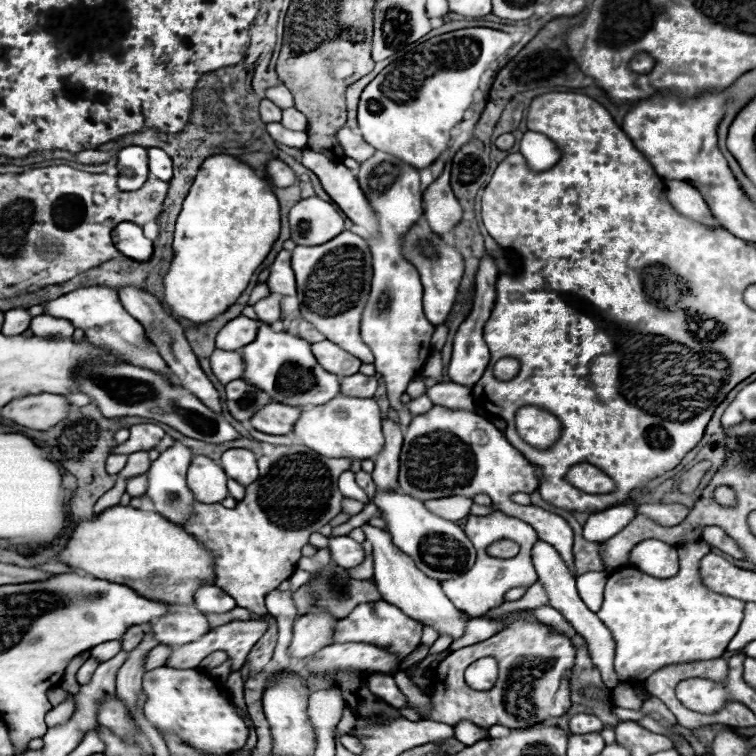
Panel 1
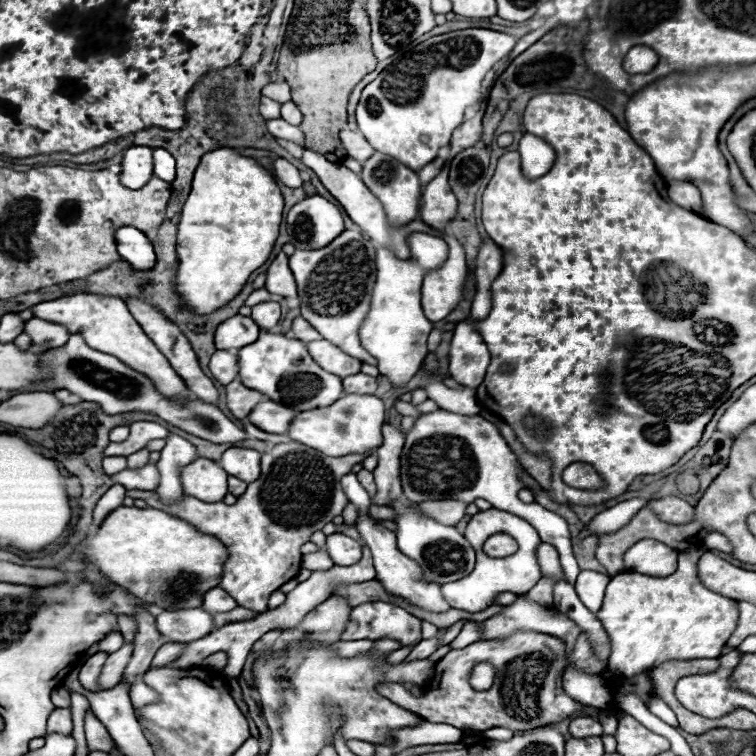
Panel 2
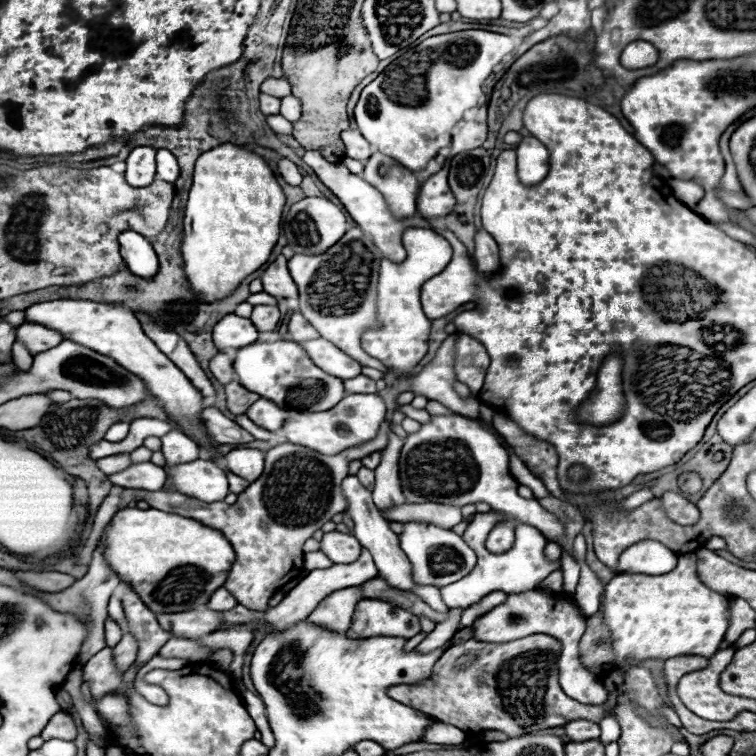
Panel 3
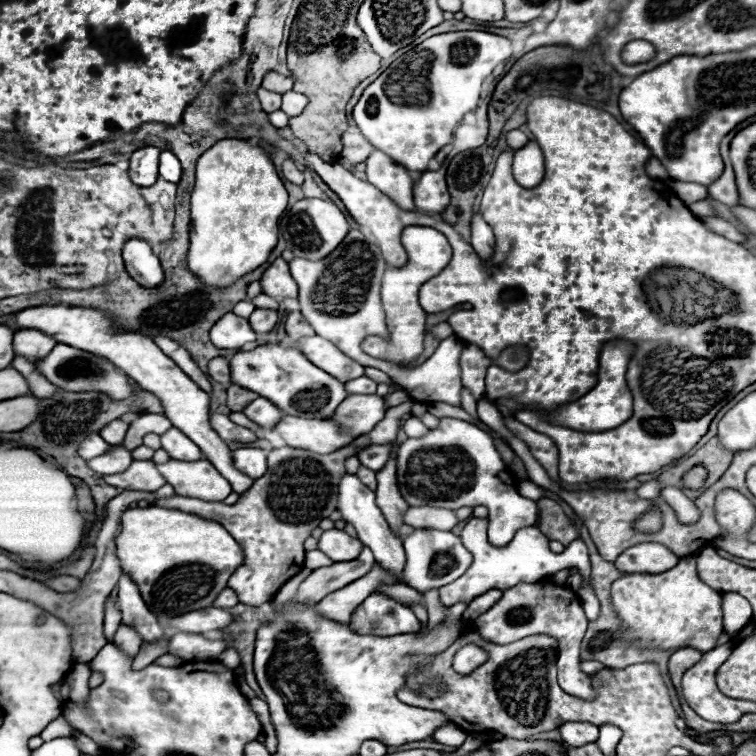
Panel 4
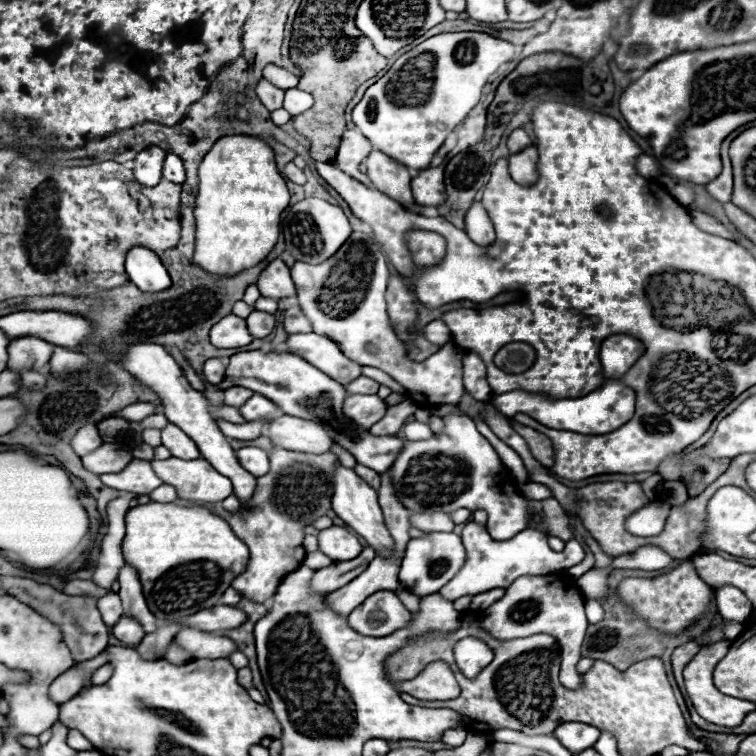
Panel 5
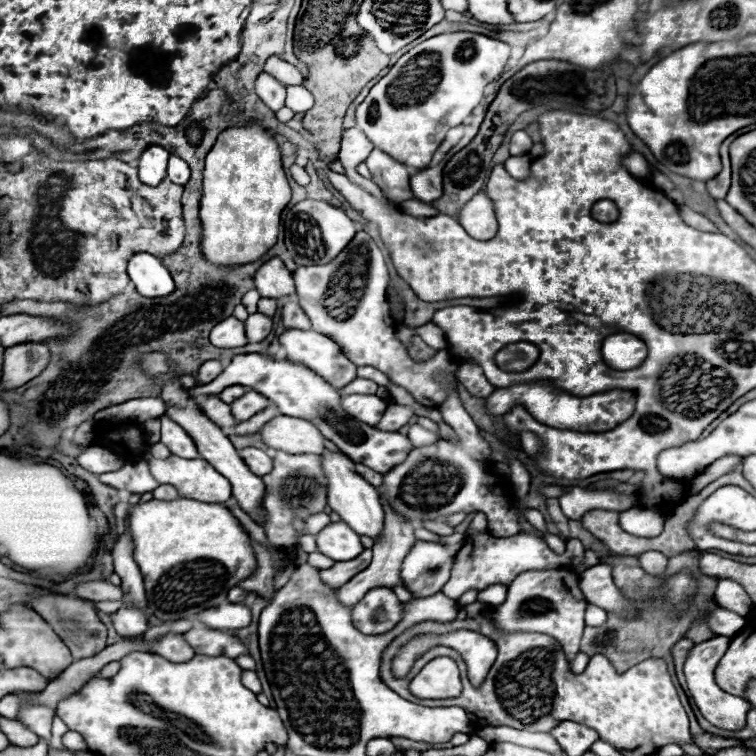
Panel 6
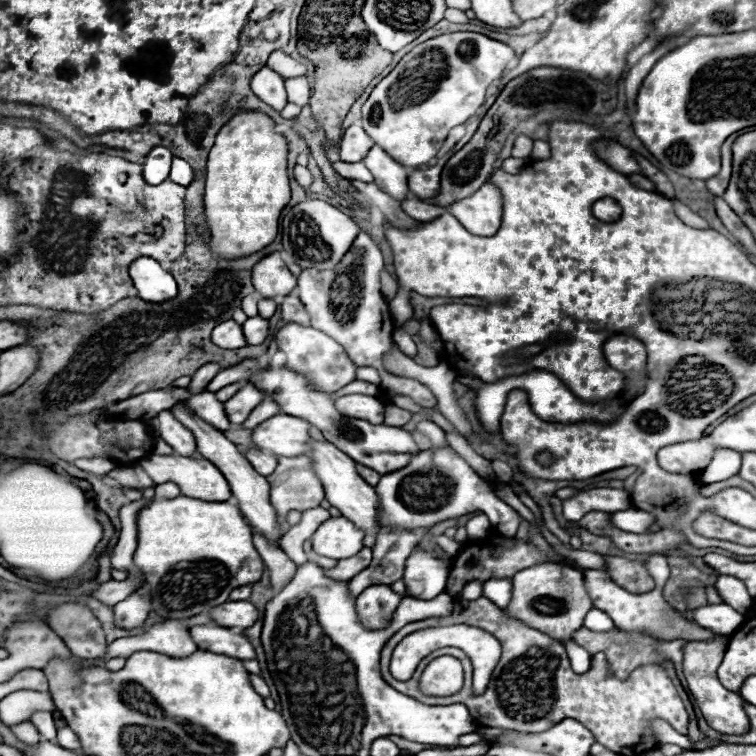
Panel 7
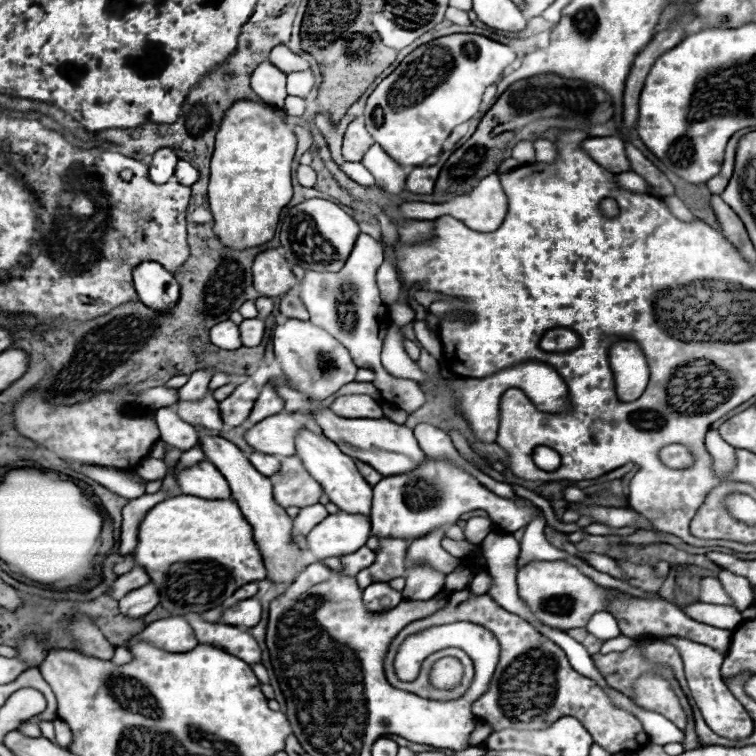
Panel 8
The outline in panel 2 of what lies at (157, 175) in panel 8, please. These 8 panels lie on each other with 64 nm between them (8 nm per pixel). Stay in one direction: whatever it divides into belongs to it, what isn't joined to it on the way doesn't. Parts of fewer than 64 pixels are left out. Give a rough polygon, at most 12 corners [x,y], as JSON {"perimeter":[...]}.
{"perimeter":[[132,146],[122,160],[122,184],[138,190],[152,178],[152,148]]}

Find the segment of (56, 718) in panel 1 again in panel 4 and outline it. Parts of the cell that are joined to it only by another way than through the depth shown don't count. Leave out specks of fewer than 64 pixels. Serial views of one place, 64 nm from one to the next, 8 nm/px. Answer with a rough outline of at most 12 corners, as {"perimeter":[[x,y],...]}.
{"perimeter":[[60,716],[40,734],[42,740],[72,736],[74,728]]}

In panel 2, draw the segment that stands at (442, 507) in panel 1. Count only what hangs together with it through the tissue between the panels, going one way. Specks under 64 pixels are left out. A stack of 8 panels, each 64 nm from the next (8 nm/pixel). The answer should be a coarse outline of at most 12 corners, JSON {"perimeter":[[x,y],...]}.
{"perimeter":[[460,500],[420,502],[418,512],[456,526],[466,506]]}

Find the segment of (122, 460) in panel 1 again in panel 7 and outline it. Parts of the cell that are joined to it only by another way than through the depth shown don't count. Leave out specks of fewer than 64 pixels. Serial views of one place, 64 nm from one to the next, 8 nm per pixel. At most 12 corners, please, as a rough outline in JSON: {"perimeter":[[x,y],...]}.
{"perimeter":[[82,458],[74,464],[86,472],[108,474],[118,466],[108,458]]}

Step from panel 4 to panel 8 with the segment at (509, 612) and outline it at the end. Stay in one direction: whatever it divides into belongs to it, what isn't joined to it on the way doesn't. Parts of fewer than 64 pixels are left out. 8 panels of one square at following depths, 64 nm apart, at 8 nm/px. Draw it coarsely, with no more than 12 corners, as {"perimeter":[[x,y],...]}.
{"perimeter":[[566,560],[518,570],[538,620],[566,632],[606,612],[610,588]]}

